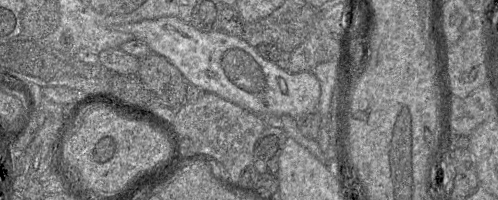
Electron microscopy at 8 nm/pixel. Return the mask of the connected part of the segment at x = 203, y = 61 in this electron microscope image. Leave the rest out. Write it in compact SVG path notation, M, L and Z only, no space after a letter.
M174 16L108 28L132 34L146 43L152 53L165 57L188 83L253 112L266 123L273 123L282 115L297 117L317 110L321 90L312 71L288 73L278 64L264 59L257 48L242 37L229 35L223 30L202 32Z

